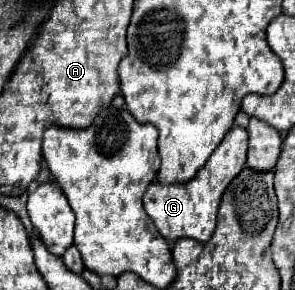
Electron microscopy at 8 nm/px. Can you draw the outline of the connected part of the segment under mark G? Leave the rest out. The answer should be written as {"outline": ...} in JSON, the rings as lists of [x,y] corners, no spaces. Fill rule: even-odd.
{"outline":[[[232,127],[218,149],[210,155],[208,163],[198,171],[198,175],[184,185],[162,185],[152,183],[144,195],[144,209],[148,217],[154,221],[156,229],[170,243],[186,237],[194,241],[208,241],[216,227],[216,213],[222,199],[222,193],[230,185],[230,181],[244,169],[248,153],[248,131],[242,127]]]}

